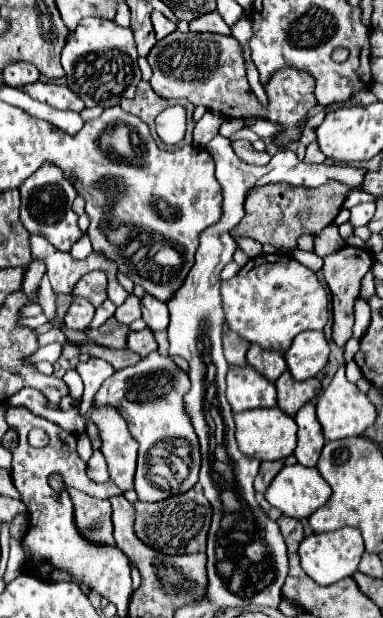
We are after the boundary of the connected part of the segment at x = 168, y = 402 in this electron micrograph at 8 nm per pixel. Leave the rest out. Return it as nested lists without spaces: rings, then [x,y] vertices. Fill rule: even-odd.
[[[152,351],[148,357],[140,359],[136,365],[126,367],[122,371],[116,371],[112,377],[108,377],[102,387],[96,393],[96,405],[106,403],[114,405],[120,415],[126,419],[128,429],[132,437],[140,443],[138,449],[138,467],[134,477],[134,491],[138,493],[140,501],[161,501],[166,499],[166,491],[163,491],[148,481],[148,449],[178,449],[178,455],[184,455],[182,461],[188,465],[188,475],[184,477],[184,491],[192,489],[198,481],[200,469],[200,449],[198,449],[198,437],[192,429],[192,421],[188,413],[184,411],[184,395],[188,393],[190,381],[188,373],[176,367],[172,357],[162,357],[158,351]]]

